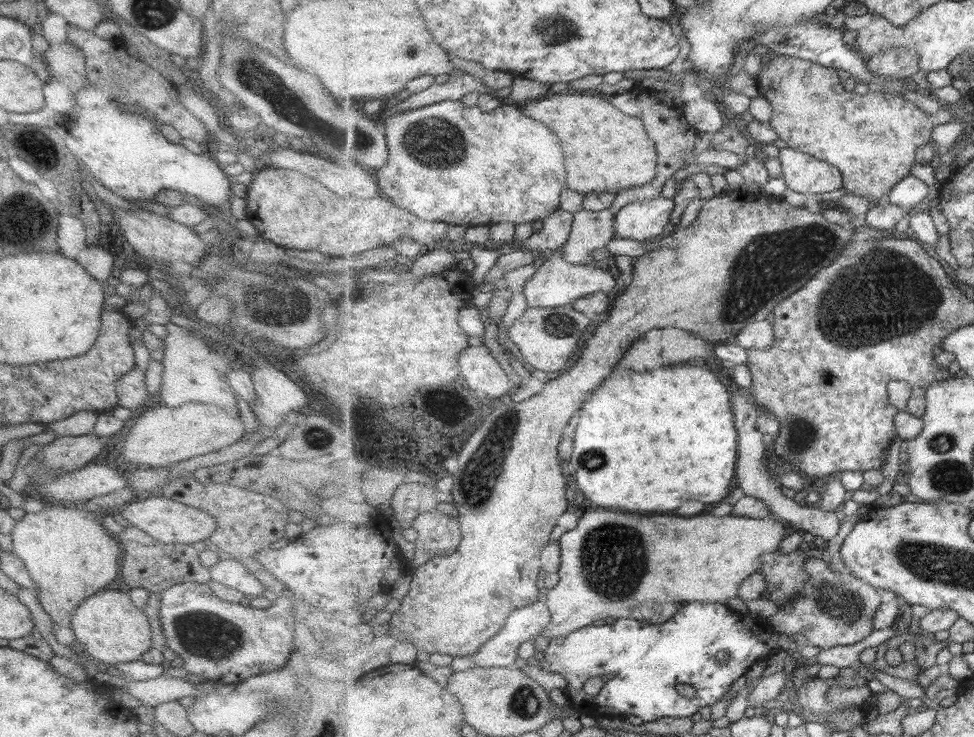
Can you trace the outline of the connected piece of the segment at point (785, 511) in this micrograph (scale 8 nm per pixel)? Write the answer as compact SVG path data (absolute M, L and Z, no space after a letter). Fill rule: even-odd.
M740 389L737 392L747 394L733 398L733 407L735 407L735 424L739 433L739 470L736 476L740 482L740 494L754 496L763 502L766 502L771 509L774 517L784 521L789 526L799 530L809 532L814 536L820 536L823 540L828 541L837 536L841 528L841 520L835 514L835 511L824 511L818 505L806 505L802 502L795 503L791 493L788 493L779 479L775 478L774 470L767 466L765 460L765 444L763 444L763 433L758 429L757 403L748 391Z

